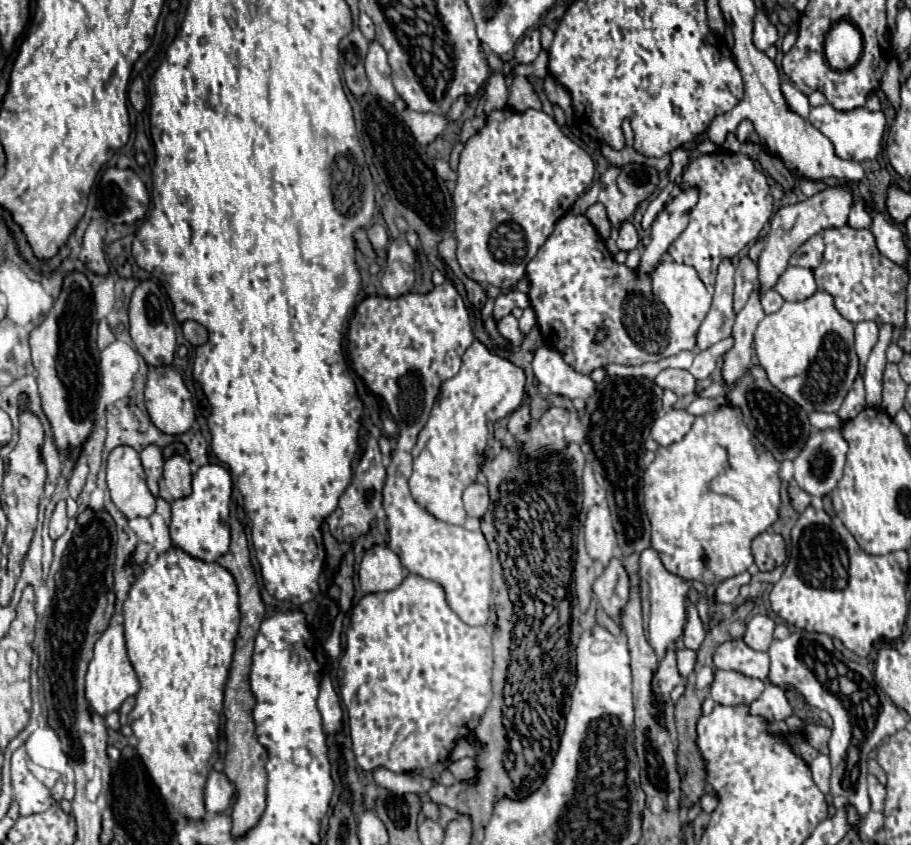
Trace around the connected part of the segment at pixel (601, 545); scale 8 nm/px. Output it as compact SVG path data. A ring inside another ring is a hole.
M593 506L585 520L585 544L591 558L601 560L605 566L615 556L617 538L611 524L611 512L607 506Z

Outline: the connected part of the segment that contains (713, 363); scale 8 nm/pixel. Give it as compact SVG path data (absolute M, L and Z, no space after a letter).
M733 336L725 338L725 340L719 340L717 344L713 344L711 348L699 352L689 368L689 372L697 378L697 380L705 380L709 378L709 374L717 368L717 362L725 356L725 352L733 348Z

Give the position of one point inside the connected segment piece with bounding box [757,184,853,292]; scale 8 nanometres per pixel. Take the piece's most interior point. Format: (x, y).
(791, 225)

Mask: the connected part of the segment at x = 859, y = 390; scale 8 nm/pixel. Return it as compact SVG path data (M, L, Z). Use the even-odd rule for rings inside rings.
M857 378L853 388L851 388L851 392L847 394L847 398L845 398L845 402L843 402L843 406L841 406L841 410L837 414L839 414L841 420L851 420L863 408L865 408L865 388L863 388L863 380Z

